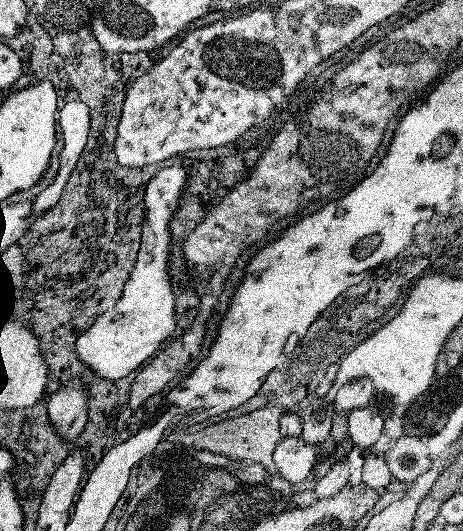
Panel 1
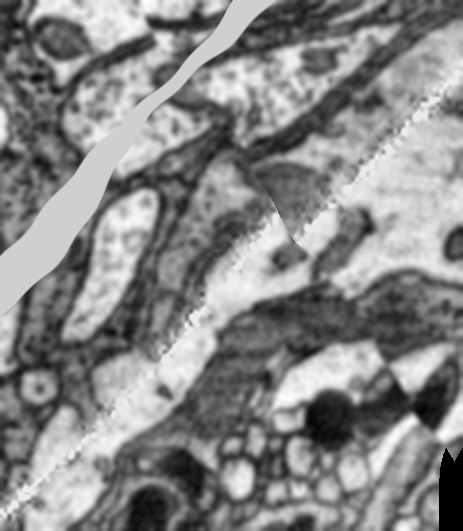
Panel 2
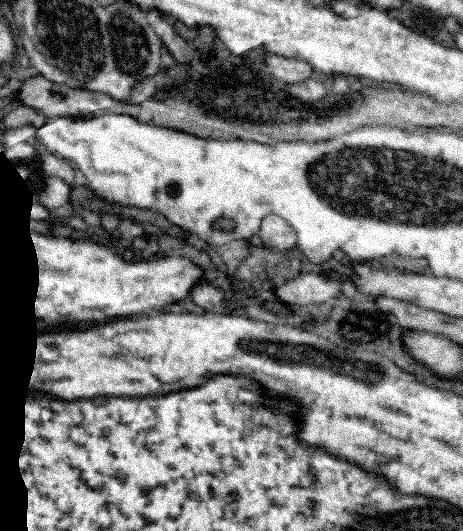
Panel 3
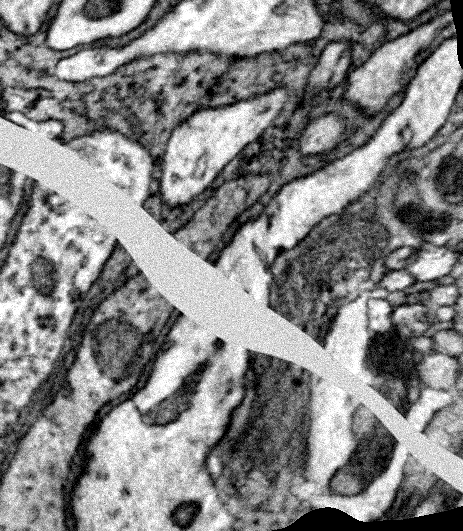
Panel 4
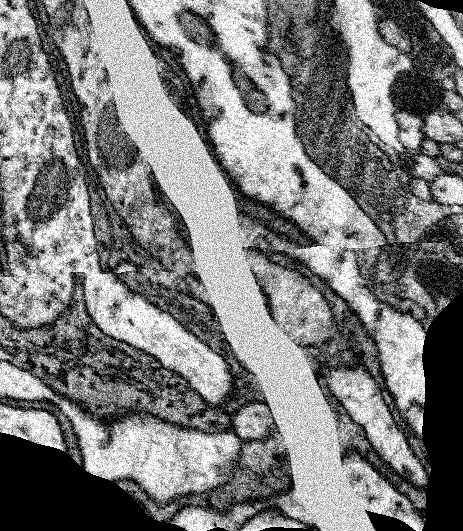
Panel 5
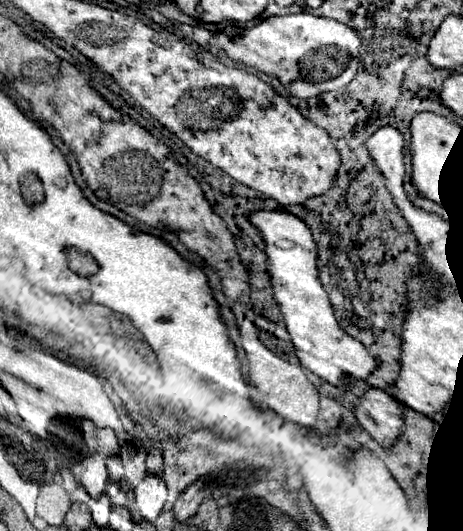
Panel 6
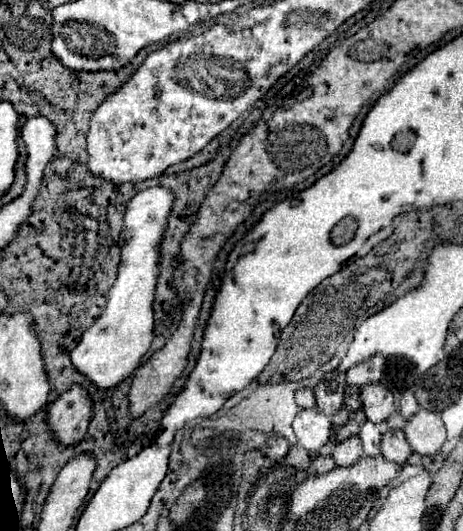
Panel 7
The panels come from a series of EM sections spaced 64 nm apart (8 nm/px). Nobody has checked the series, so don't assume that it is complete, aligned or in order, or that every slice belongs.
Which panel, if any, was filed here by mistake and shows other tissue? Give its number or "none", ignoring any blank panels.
3

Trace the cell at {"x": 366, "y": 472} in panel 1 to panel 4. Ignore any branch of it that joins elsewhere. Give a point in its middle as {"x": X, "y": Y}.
{"x": 449, "y": 342}

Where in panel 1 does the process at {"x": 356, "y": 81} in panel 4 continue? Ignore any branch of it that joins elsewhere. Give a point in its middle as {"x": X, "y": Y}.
{"x": 54, "y": 507}

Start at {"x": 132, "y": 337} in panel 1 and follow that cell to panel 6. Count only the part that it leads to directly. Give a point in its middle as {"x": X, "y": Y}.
{"x": 327, "y": 351}

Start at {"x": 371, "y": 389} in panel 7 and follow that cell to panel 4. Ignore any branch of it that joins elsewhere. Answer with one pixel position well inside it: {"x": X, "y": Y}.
{"x": 410, "y": 321}

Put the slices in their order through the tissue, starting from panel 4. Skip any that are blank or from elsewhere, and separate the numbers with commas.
4, 2, 5, 6, 7, 1

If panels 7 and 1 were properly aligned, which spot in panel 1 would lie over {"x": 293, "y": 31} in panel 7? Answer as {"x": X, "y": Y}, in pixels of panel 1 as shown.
{"x": 333, "y": 25}

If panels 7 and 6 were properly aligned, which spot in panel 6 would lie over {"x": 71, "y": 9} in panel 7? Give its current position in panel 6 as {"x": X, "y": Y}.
{"x": 345, "y": 27}

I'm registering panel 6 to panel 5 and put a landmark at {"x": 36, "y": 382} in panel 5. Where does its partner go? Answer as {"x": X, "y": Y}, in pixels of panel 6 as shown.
{"x": 378, "y": 176}

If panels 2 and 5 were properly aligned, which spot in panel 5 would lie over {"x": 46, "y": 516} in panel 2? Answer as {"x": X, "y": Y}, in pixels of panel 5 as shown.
{"x": 411, "y": 386}

